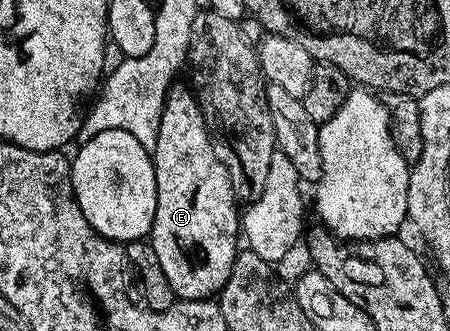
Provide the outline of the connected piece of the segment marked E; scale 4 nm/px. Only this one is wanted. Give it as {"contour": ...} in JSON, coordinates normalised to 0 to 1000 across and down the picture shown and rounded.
{"contour":[[[382,257],[380,272],[371,281],[371,311],[362,317],[358,375],[349,387],[349,435],[340,456],[340,474],[344,480],[344,541],[349,544],[349,640],[336,680],[331,728],[340,761],[349,761],[349,785],[358,785],[358,813],[367,822],[367,837],[376,843],[376,858],[384,858],[384,882],[389,885],[391,903],[469,906],[484,891],[487,879],[496,873],[496,861],[509,846],[509,822],[522,795],[527,746],[536,731],[536,634],[533,625],[522,625],[527,589],[522,571],[513,562],[504,511],[496,505],[496,486],[484,471],[480,432],[471,420],[469,396],[460,387],[460,366],[453,363],[451,341],[442,323],[442,299],[413,257],[409,257],[411,263],[398,257]]]}

